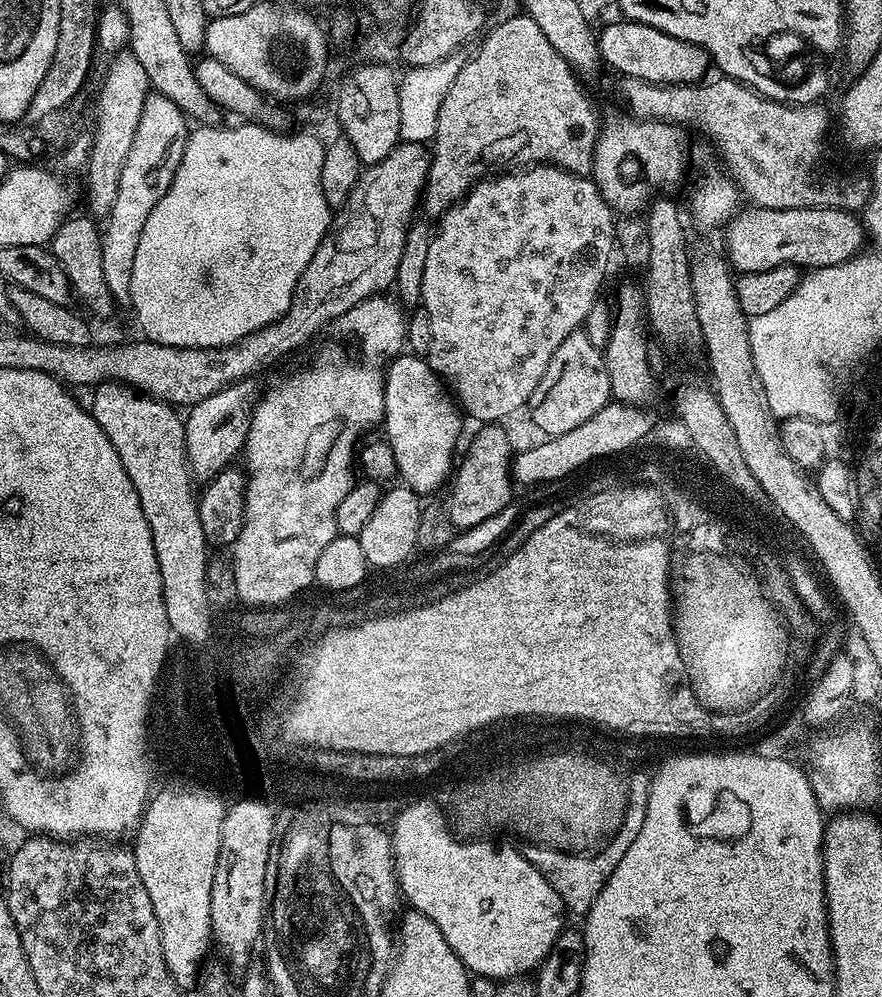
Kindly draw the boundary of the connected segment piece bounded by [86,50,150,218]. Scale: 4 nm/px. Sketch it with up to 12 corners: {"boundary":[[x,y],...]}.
{"boundary":[[107,61],[88,150],[88,208],[108,215],[150,95],[142,62]]}

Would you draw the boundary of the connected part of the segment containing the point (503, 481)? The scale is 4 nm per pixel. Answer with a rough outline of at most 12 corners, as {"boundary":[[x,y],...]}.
{"boundary":[[500,426],[459,457],[448,520],[475,530],[514,500],[514,451]]}

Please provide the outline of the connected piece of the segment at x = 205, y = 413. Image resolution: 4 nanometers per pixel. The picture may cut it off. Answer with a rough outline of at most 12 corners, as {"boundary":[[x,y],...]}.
{"boundary":[[257,381],[187,409],[188,469],[209,482],[244,450]]}

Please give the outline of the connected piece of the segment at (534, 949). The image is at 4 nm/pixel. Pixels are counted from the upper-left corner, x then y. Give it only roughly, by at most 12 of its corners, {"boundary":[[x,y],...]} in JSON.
{"boundary":[[393,841],[400,895],[472,976],[527,976],[566,927],[522,852]]}

